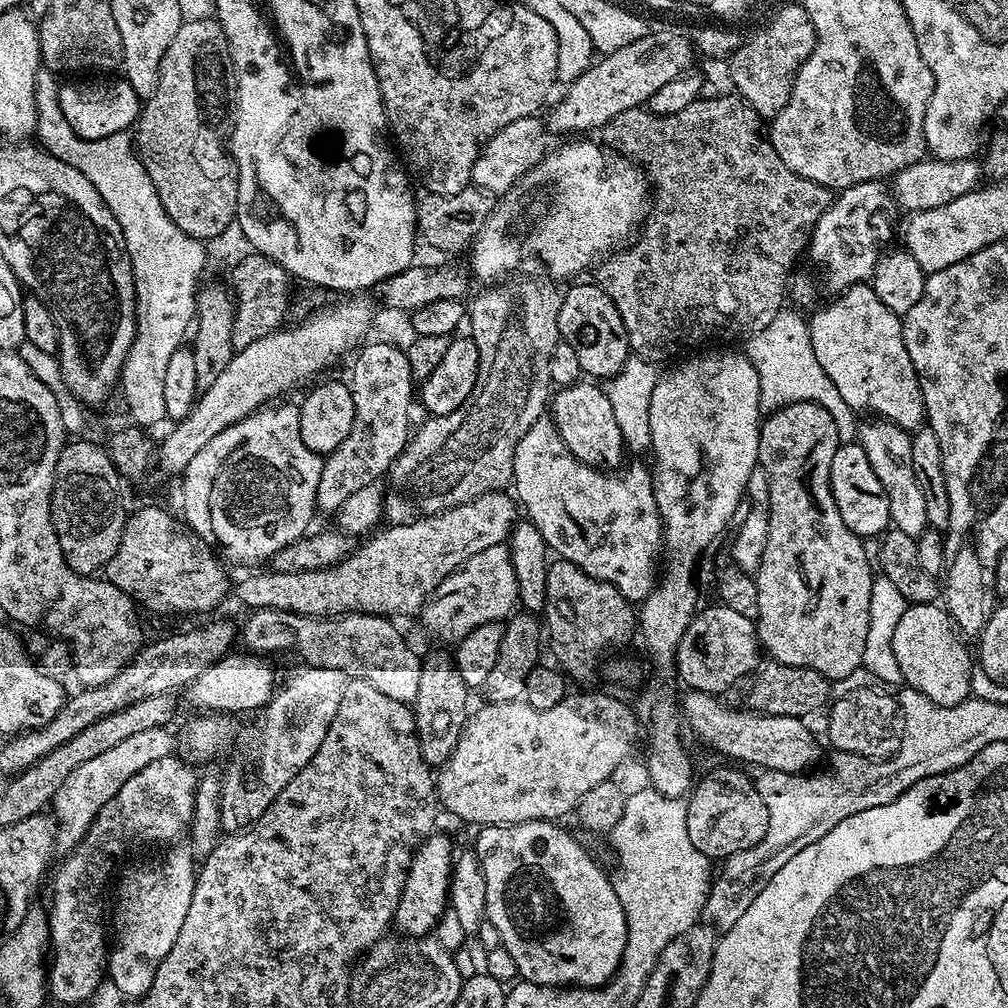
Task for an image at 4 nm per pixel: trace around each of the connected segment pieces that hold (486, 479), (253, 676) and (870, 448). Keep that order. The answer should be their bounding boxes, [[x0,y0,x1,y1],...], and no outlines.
[[386,280,564,516],[186,655,278,714],[858,418,928,536]]

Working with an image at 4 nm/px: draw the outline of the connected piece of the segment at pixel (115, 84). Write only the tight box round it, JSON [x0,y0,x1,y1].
[58,78,142,140]

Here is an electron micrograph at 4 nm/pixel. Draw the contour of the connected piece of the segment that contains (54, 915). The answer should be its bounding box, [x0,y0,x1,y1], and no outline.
[46,755,197,1004]

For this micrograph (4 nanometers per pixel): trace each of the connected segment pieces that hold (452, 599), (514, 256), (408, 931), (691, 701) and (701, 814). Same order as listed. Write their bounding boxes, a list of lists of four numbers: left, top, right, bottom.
[[418,544,518,646],[470,138,650,282],[394,834,452,938],[682,690,820,774],[686,768,766,862]]

